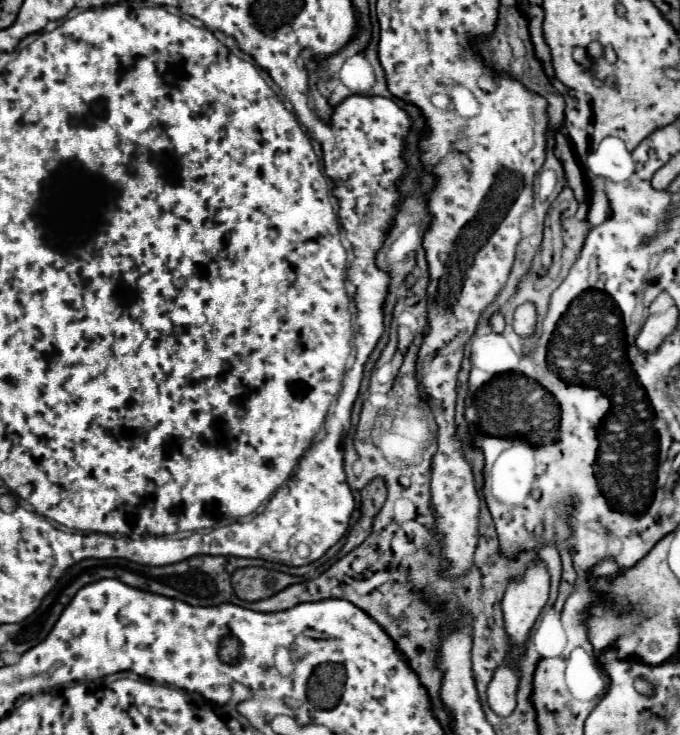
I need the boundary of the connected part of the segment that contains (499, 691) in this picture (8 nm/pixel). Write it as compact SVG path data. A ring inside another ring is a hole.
M508 665L496 669L494 679L488 685L490 709L502 717L510 715L516 707L516 689L518 689L518 673Z

